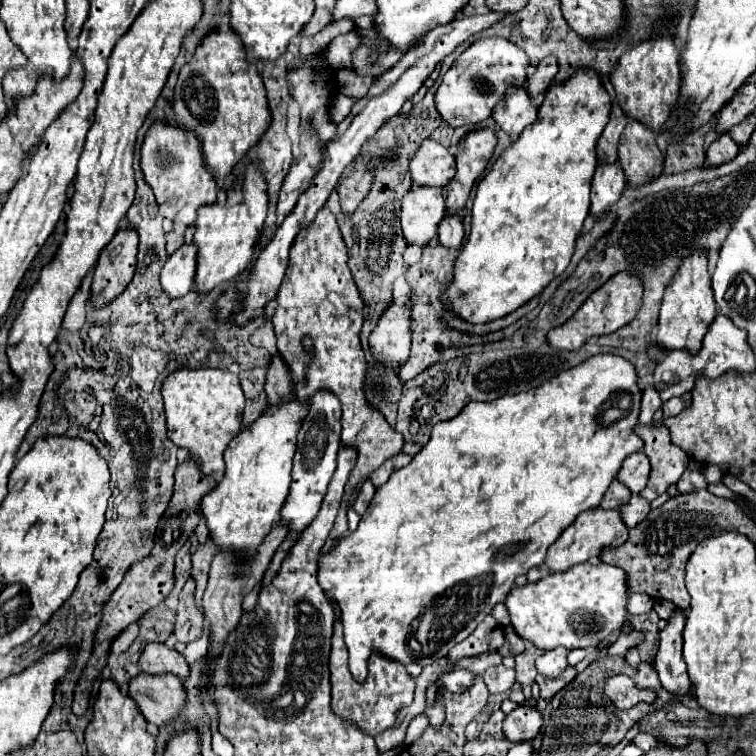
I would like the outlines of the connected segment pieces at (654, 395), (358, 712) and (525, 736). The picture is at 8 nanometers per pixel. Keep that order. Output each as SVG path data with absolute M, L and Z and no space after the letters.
M645 387L643 389L643 397L641 397L641 413L639 413L639 421L641 423L653 423L653 415L655 411L661 407L661 399L659 393L653 387Z
M339 619L335 621L329 669L331 669L331 709L347 723L351 723L351 715L353 715L353 719L359 723L359 727L363 727L365 733L369 733L367 731L369 727L391 727L397 719L397 711L413 701L415 679L405 671L405 665L397 661L385 659L381 655L371 655L369 675L365 683L357 683L351 677L347 669L347 649L343 643L343 629Z
M515 707L503 721L503 731L509 741L523 743L537 737L543 717L537 707Z

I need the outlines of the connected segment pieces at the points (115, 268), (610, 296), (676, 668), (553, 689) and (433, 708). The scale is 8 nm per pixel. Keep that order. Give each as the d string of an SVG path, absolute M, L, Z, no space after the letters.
M127 227L115 233L113 241L101 251L91 283L91 303L99 309L119 297L137 267L137 233Z
M617 273L601 289L597 289L565 325L551 329L547 339L553 347L559 349L579 349L589 337L615 333L623 325L631 323L637 311L641 309L643 303L641 299L643 299L643 281L631 273Z
M675 609L673 615L667 619L667 627L659 633L661 645L655 657L655 669L663 687L675 695L689 695L689 675L687 665L683 659L683 627L685 627L685 613L683 609Z
M569 665L569 667L565 669L565 673L561 673L561 677L557 677L557 679L549 679L549 677L537 675L535 681L537 681L539 689L541 689L541 697L543 697L543 699L551 699L559 689L563 689L569 681L573 681L575 675L577 675L577 671L575 671L573 665Z
M435 697L433 705L425 707L425 715L429 717L431 727L433 727L433 729L439 729L439 727L443 725L443 721L445 721L445 705Z

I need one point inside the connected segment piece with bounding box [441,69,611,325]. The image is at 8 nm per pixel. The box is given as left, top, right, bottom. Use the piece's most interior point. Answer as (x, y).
(529, 209)

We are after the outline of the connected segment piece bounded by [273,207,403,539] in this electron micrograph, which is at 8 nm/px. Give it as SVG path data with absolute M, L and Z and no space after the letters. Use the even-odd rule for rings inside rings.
M323 207L317 217L297 233L291 245L285 279L277 293L273 325L277 335L277 349L283 355L287 367L293 371L297 397L305 401L307 397L313 397L317 389L333 391L343 405L341 443L353 445L359 453L357 465L351 471L349 483L345 487L345 497L331 531L331 537L339 539L347 533L345 513L347 499L353 487L357 487L357 483L361 483L371 471L375 471L381 461L397 455L403 447L403 437L387 425L377 409L373 409L363 389L367 369L367 361L359 343L359 331L363 325L363 301L347 267L347 247L343 243L337 219L327 207ZM303 333L313 339L313 357L301 345Z

